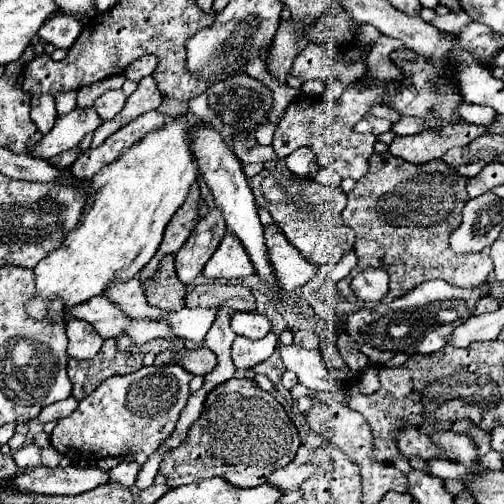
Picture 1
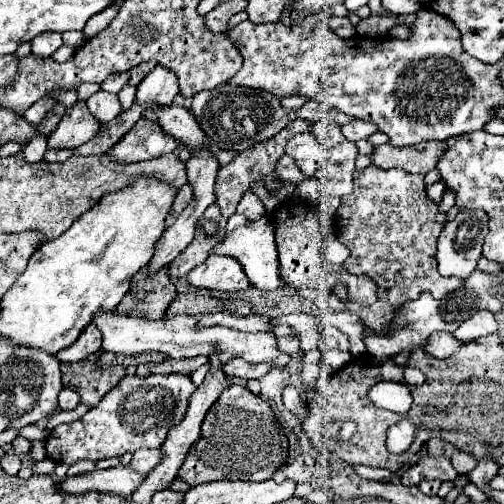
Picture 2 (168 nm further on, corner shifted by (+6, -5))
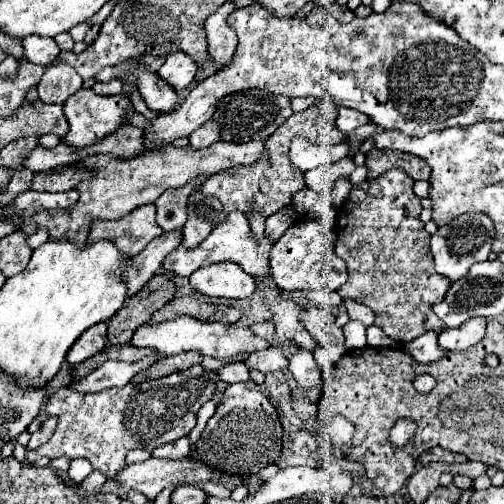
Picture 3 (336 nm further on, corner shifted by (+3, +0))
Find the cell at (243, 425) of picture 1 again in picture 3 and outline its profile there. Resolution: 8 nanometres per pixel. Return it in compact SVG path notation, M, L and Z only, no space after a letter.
M252 380L230 384L224 390L222 402L216 406L214 416L208 420L204 432L196 442L198 460L204 460L206 464L212 464L222 472L232 472L236 476L258 474L258 470L268 466L268 462L274 464L278 460L280 450L282 450L282 424L278 420L276 408Z

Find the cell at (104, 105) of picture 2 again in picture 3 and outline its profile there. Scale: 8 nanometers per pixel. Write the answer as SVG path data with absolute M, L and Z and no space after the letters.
M108 80L108 82L96 82L92 86L92 90L96 94L102 94L102 96L112 96L112 94L126 94L122 90L122 80Z

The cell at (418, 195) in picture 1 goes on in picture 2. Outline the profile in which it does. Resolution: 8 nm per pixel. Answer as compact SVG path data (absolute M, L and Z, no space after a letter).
M377 165L357 169L355 171L355 189L351 195L343 197L343 203L337 209L337 239L345 247L349 247L349 251L351 251L349 259L343 263L345 271L347 273L363 273L363 275L373 277L379 287L379 291L377 291L379 299L377 299L377 303L373 303L369 307L359 307L347 299L345 285L337 283L333 291L345 303L345 309L359 315L361 321L369 329L373 329L375 333L381 333L389 325L391 311L397 309L397 305L403 305L405 301L417 299L419 293L425 293L425 291L429 291L435 299L443 299L445 295L463 287L465 279L441 277L437 271L437 259L435 259L437 237L439 237L441 229L445 227L445 223L447 223L447 213L441 213L439 203L429 199L423 175L411 175L401 169L387 169L385 171L385 169L379 169Z

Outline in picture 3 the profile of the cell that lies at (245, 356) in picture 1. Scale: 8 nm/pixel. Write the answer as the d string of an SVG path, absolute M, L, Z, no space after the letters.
M270 346L266 350L250 354L250 358L246 360L246 366L256 368L262 374L268 374L268 372L274 372L274 370L284 370L288 366L288 356L284 356L282 348Z

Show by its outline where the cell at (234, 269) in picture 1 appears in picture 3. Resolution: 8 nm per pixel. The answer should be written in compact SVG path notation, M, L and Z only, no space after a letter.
M212 264L190 276L190 286L214 298L248 298L256 290L256 282L238 264Z

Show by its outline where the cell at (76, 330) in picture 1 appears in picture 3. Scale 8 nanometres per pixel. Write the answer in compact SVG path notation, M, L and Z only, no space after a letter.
M96 324L88 328L88 332L84 332L84 336L80 336L80 340L72 346L72 352L68 352L68 362L70 364L84 362L86 358L100 352L104 348L104 342L106 342L106 324Z

